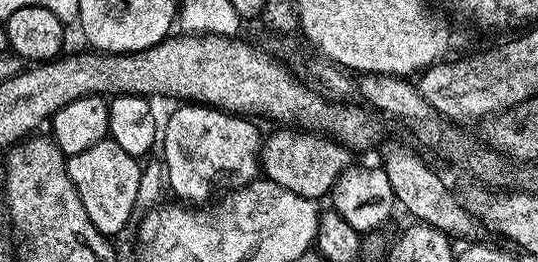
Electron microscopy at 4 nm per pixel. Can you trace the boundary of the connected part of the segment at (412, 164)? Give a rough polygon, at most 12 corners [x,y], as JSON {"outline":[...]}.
{"outline":[[384,146],[401,207],[452,240],[486,227],[408,147]]}

